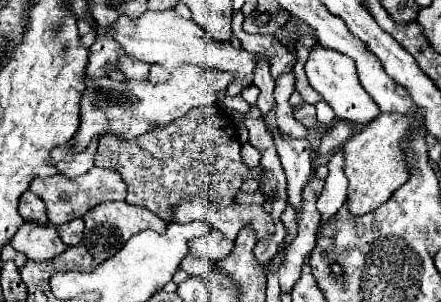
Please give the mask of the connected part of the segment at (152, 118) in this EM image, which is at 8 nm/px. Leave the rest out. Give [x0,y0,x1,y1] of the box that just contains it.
[76,64,232,152]

